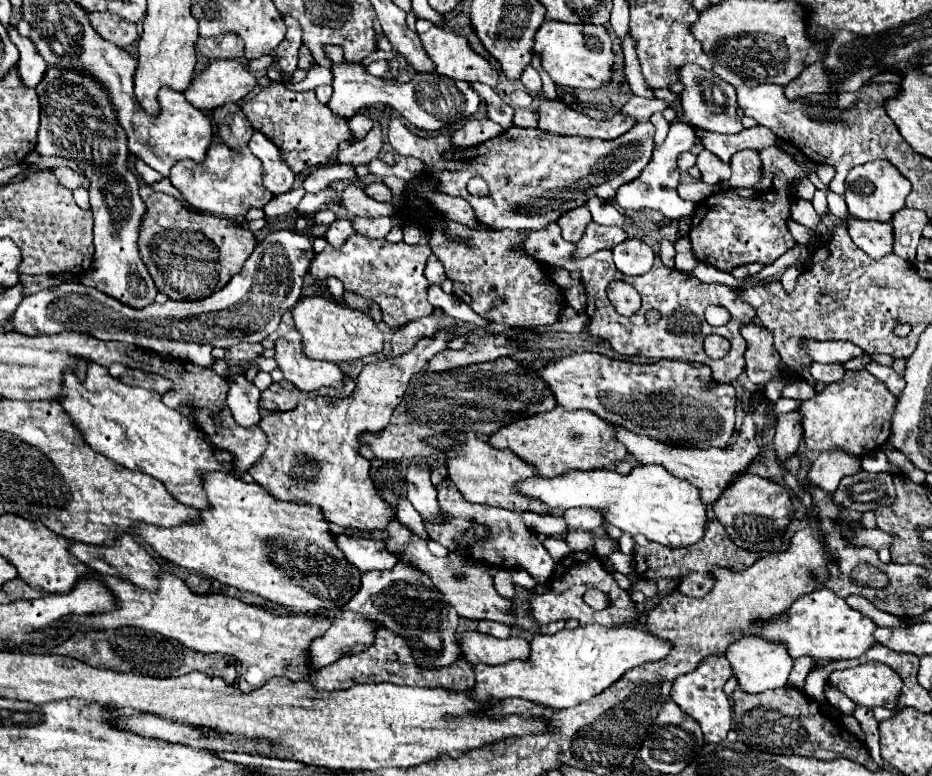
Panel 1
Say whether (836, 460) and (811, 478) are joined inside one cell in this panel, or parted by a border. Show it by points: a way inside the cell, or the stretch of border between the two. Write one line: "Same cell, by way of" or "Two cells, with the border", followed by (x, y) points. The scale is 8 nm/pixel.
Same cell, by way of (815, 477)

